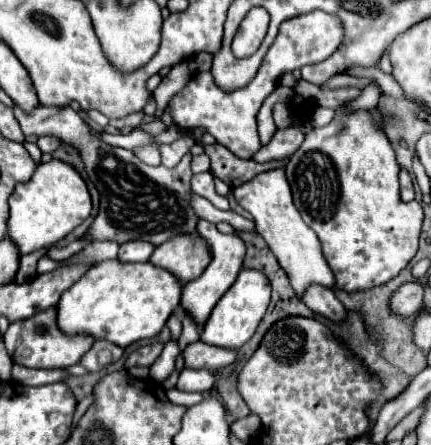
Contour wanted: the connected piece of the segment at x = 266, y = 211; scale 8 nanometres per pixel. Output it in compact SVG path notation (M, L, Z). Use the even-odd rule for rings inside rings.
M275 168L275 170L257 174L253 180L235 188L233 194L235 194L235 200L253 216L257 232L265 238L267 246L277 256L281 268L285 268L285 272L289 272L289 280L299 298L301 298L303 290L309 286L309 282L317 282L317 284L333 288L335 278L321 254L321 244L319 244L315 232L311 232L305 226L305 222L301 220L301 214L293 202L291 186L287 182L283 168Z

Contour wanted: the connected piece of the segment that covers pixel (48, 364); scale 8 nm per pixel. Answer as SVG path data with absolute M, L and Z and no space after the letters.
M55 308L49 312L39 312L37 316L29 320L17 320L11 322L7 332L3 334L5 350L11 356L15 364L27 366L27 368L65 368L71 364L77 364L79 358L91 348L93 338L87 336L65 336L55 322Z

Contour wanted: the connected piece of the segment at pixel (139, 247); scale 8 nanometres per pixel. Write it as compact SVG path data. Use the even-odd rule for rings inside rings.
M133 240L129 244L119 246L119 260L121 262L149 262L149 256L153 254L153 244L145 244L143 240Z

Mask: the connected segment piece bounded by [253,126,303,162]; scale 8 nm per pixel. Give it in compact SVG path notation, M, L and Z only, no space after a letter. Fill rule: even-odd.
M295 126L277 130L269 144L265 144L257 156L253 156L257 162L271 162L271 160L285 160L287 156L293 156L293 152L303 142L303 132Z

